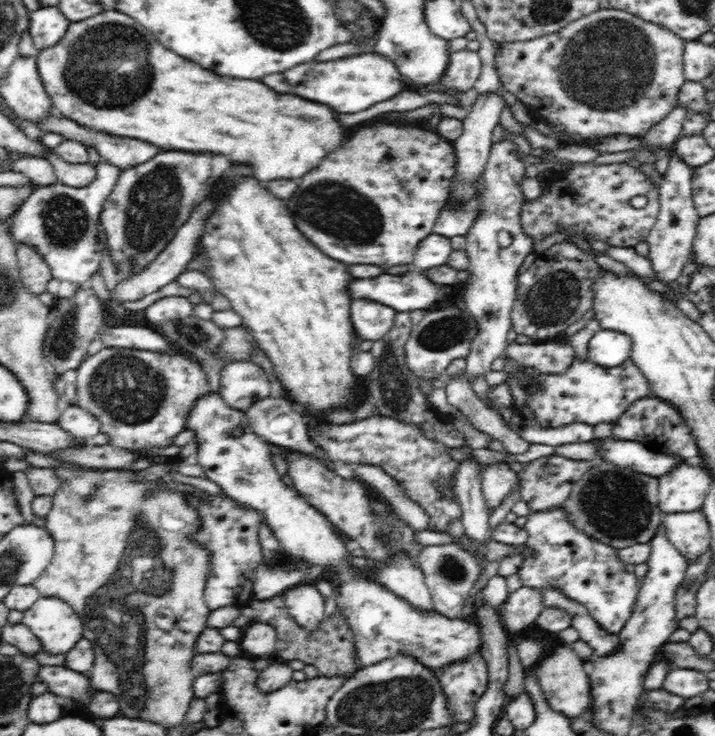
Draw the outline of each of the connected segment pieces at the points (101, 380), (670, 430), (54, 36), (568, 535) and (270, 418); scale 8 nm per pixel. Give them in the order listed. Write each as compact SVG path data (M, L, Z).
M104 347L94 355L86 356L77 368L78 406L84 408L100 420L102 434L110 438L110 444L128 450L150 450L168 448L174 438L186 430L186 420L200 397L206 397L210 386L203 368L191 356L173 349L168 354L136 350L132 348Z
M655 396L634 401L622 413L622 416L618 417L618 420L611 423L613 439L638 441L640 444L646 445L646 448L658 453L675 454L686 460L699 456L698 445L692 436L693 432L685 424L676 407Z
M58 6L40 8L30 14L27 28L37 51L56 47L66 34L70 21L62 14Z
M564 507L546 512L530 512L523 527L525 545L532 554L523 560L519 575L524 586L543 589L552 587L584 604L592 618L610 634L618 634L636 602L639 580L625 569L625 562L617 557L618 548L602 544L578 531L565 513Z
M266 397L251 404L245 411L252 430L272 446L299 451L301 454L310 455L323 462L326 468L330 468L331 459L320 447L311 442L308 432L310 417L304 415L290 400L283 397Z

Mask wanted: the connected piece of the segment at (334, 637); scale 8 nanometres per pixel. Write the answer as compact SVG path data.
M282 596L271 599L254 599L240 606L241 615L250 620L251 624L262 622L275 628L277 642L273 657L282 662L302 660L306 665L315 666L320 677L345 676L346 679L354 676L360 669L354 650L354 631L346 623L346 615L342 615L340 607L332 615L328 615L313 631L300 626L288 612Z

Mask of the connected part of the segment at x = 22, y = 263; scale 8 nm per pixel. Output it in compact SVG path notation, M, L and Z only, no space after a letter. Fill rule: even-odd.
M24 243L17 245L17 258L24 289L36 296L47 292L48 283L53 277L46 261L32 246Z

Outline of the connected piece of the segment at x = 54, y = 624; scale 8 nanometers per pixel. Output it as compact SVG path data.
M39 596L23 611L21 623L41 640L41 651L50 656L70 652L83 636L81 617L65 600L56 596Z

